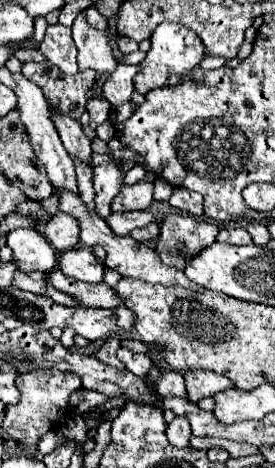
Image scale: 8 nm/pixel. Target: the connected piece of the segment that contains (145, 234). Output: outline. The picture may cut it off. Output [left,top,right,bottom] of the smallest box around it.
[129,224,159,242]

